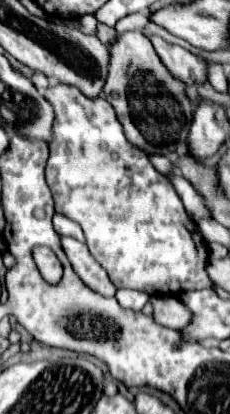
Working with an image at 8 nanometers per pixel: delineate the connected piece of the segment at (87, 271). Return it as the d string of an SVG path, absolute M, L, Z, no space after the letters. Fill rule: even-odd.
M63 236L61 238L61 246L73 266L73 270L79 274L79 278L95 292L103 294L103 296L115 296L115 286L113 282L107 278L107 272L99 266L99 262L91 256L91 252L87 250L87 246L75 238Z

